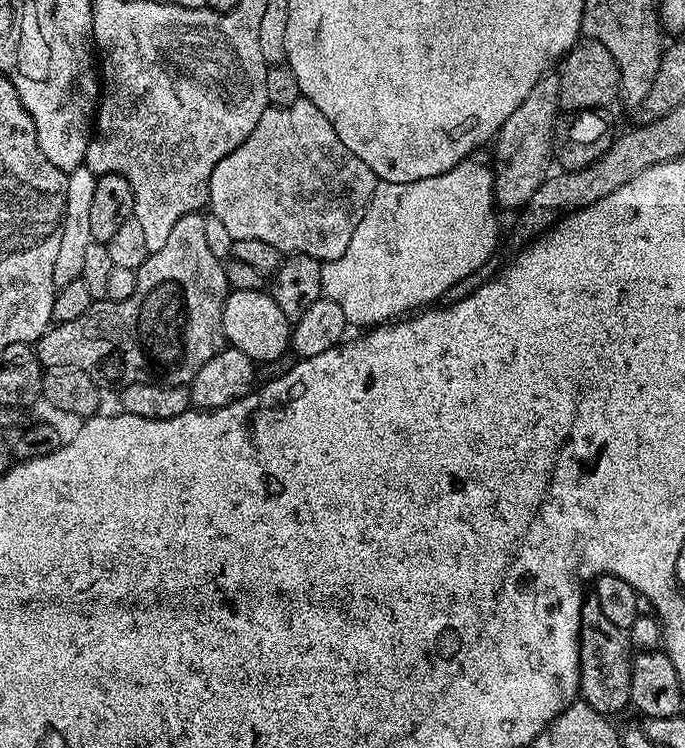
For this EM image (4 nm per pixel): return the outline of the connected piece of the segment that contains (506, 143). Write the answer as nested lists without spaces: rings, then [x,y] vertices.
[[[559,75],[543,76],[526,94],[522,106],[506,118],[500,128],[500,135],[494,141],[496,147],[496,184],[494,191],[496,203],[501,209],[519,210],[527,204],[528,199],[538,190],[538,186],[549,175],[548,163],[554,160],[552,151],[552,135],[556,129],[556,121],[561,115],[560,78]]]

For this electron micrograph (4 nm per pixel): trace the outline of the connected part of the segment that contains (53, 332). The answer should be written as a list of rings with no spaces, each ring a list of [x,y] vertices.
[[[199,211],[186,214],[174,222],[166,246],[149,252],[146,262],[136,269],[136,293],[125,300],[97,300],[86,314],[74,322],[53,323],[35,341],[36,357],[44,368],[78,366],[96,377],[97,381],[123,386],[144,381],[171,381],[191,385],[194,374],[214,358],[226,341],[222,330],[224,299],[230,291],[222,260],[214,256],[205,237],[205,217]]]

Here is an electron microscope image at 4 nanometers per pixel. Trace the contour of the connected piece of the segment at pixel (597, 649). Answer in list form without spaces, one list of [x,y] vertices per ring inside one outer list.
[[[595,598],[585,599],[580,607],[580,691],[579,695],[594,710],[605,714],[620,712],[630,704],[630,674],[632,673],[632,658],[634,647],[629,640],[629,633],[623,628],[614,626],[606,614],[602,614],[602,606],[598,606]]]

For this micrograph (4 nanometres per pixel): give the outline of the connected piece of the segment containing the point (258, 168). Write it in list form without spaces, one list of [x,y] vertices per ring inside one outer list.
[[[301,98],[285,108],[268,107],[246,142],[214,166],[208,183],[208,204],[233,240],[258,238],[258,242],[270,242],[281,254],[305,252],[315,260],[327,262],[346,254],[346,246],[350,246],[350,238],[354,238],[354,230],[362,222],[377,183],[374,170],[358,154],[350,154],[342,146],[342,138],[330,126],[330,118],[314,102]]]

